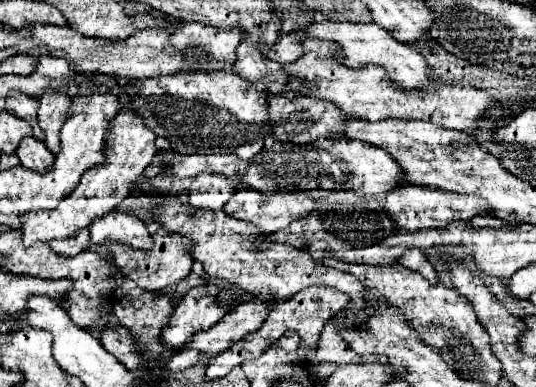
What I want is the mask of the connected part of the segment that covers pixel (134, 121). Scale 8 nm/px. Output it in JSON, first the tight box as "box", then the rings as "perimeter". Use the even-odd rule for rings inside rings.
{"box":[21,108,157,246],"perimeter":[[[119,108],[119,114],[111,120],[111,130],[107,132],[105,142],[105,160],[91,170],[87,170],[79,184],[57,204],[53,210],[39,210],[39,212],[25,212],[21,216],[21,234],[23,244],[31,246],[35,242],[51,242],[51,240],[63,240],[75,236],[81,228],[87,228],[95,218],[101,218],[103,214],[117,208],[117,204],[129,196],[129,188],[133,182],[137,182],[143,174],[143,170],[151,164],[157,146],[157,136],[151,132],[151,128],[135,114],[135,110],[123,110]]]}

